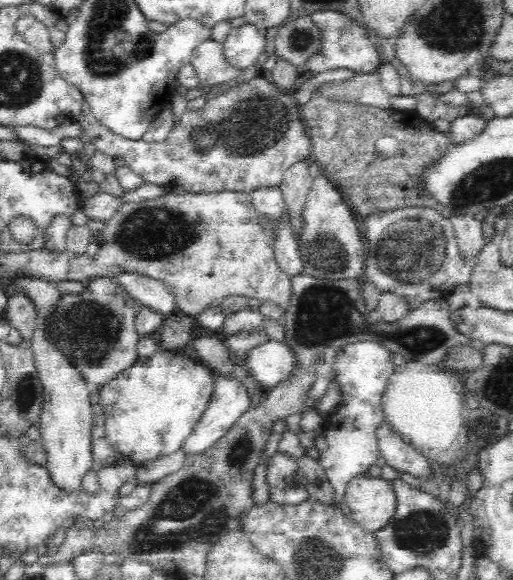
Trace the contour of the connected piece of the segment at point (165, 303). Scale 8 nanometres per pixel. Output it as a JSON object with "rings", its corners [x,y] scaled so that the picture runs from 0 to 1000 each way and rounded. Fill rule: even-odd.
{"rings":[[[269,471],[224,474],[234,495],[281,529],[294,531],[322,545],[345,540],[343,516],[327,491]]]}

